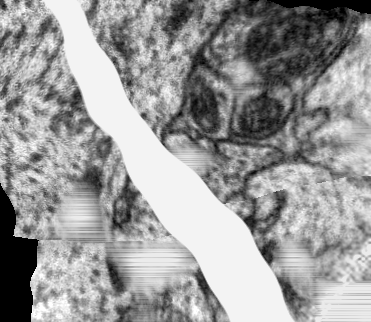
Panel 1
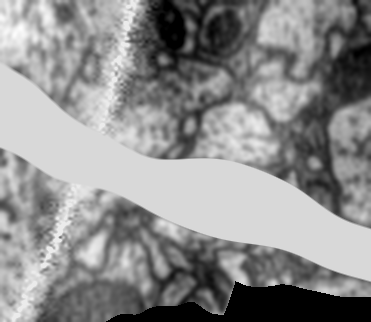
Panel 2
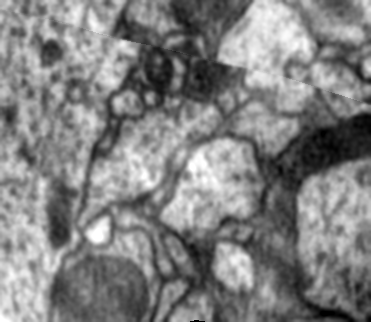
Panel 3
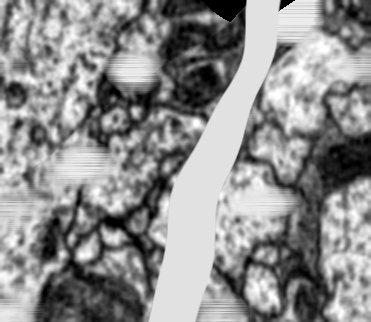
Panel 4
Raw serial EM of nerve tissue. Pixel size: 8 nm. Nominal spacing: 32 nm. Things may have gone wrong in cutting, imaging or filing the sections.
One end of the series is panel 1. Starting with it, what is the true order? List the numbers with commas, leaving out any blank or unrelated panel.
1, 2, 3, 4

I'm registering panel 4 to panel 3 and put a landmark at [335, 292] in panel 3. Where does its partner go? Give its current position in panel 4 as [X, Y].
[352, 310]

